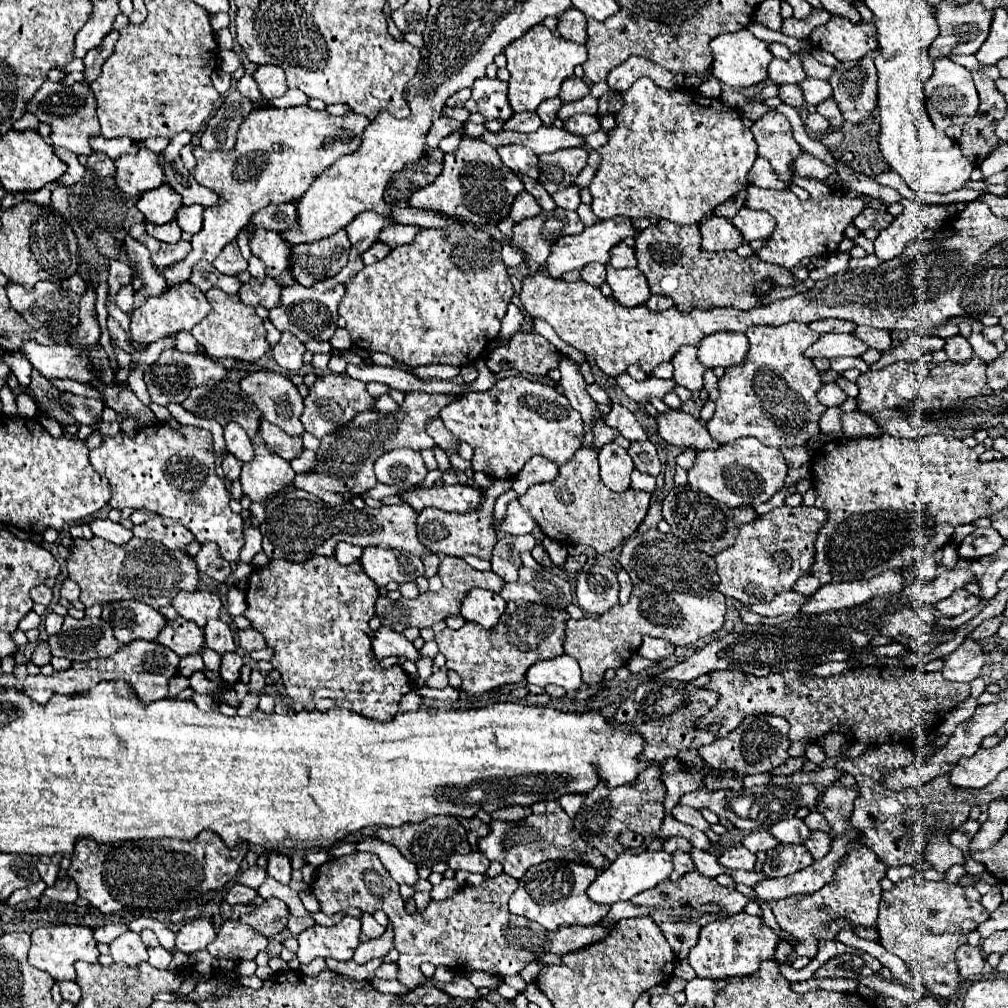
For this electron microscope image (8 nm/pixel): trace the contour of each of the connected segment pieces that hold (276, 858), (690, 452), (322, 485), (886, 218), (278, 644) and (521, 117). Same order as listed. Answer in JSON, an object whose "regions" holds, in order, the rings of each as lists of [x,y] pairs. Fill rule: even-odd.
{"regions":[[[[271,853],[269,865],[267,865],[267,875],[275,877],[279,883],[289,883],[291,881],[291,859],[281,853]]],[[[685,449],[685,451],[681,451],[681,453],[677,455],[677,459],[675,459],[677,467],[681,467],[681,469],[691,469],[693,463],[695,463],[695,455],[697,455],[695,449]]],[[[407,393],[403,405],[395,413],[359,413],[353,421],[321,439],[321,445],[315,453],[319,465],[307,473],[299,473],[291,487],[309,491],[329,505],[343,505],[353,497],[363,495],[377,485],[373,465],[383,453],[399,447],[423,451],[435,445],[433,439],[425,433],[425,425],[431,419],[437,419],[439,411],[453,401],[455,397],[445,393]]],[[[865,207],[865,209],[853,219],[853,223],[855,223],[861,231],[865,231],[865,229],[869,229],[869,227],[873,227],[873,225],[881,225],[881,229],[885,229],[891,221],[893,221],[893,215],[889,215],[889,213],[883,211],[883,209],[873,209],[873,207]]],[[[319,555],[303,563],[273,559],[267,567],[255,569],[249,575],[245,597],[247,611],[243,615],[251,621],[251,627],[265,637],[267,647],[273,649],[271,663],[281,671],[285,691],[293,701],[317,703],[329,697],[333,701],[351,701],[351,711],[367,719],[381,722],[393,719],[401,697],[411,691],[411,677],[401,667],[379,667],[379,659],[371,649],[375,633],[369,627],[369,619],[375,615],[373,605],[379,597],[379,587],[365,575],[359,561],[341,565],[335,557]]],[[[523,111],[523,113],[515,113],[507,123],[505,129],[507,131],[535,131],[541,125],[541,119],[537,113],[531,111]]]]}

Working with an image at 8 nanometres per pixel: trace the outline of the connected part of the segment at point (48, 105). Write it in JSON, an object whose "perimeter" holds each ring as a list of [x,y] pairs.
{"perimeter":[[[45,81],[31,101],[27,101],[27,111],[33,113],[41,123],[47,123],[51,127],[51,145],[53,147],[65,147],[73,151],[75,155],[89,155],[93,153],[89,145],[89,137],[99,135],[99,119],[95,111],[95,97],[89,89],[89,85],[75,83],[71,87],[63,87],[61,83]]]}

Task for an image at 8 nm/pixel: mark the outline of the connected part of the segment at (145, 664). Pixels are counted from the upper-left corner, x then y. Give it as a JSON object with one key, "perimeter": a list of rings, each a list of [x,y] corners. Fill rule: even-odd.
{"perimeter":[[[133,641],[131,645],[123,645],[115,655],[105,657],[105,659],[95,659],[87,663],[73,663],[67,671],[53,673],[53,675],[27,675],[23,681],[23,693],[31,697],[33,701],[45,705],[51,695],[79,695],[87,693],[93,685],[101,681],[111,681],[111,679],[121,679],[133,687],[133,693],[145,703],[159,701],[167,697],[167,683],[173,675],[177,675],[177,665],[179,665],[179,655],[171,653],[171,649],[155,643],[155,641]]]}

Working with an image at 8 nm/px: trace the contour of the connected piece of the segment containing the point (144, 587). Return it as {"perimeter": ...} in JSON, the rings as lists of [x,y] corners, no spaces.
{"perimeter":[[[93,537],[89,541],[75,539],[71,551],[73,553],[67,561],[67,571],[69,579],[73,579],[81,587],[79,601],[85,607],[119,599],[135,599],[157,609],[169,605],[175,593],[197,591],[199,585],[199,571],[195,569],[195,561],[185,551],[167,549],[159,541],[147,543],[133,537],[133,541],[119,547],[99,537]]]}

